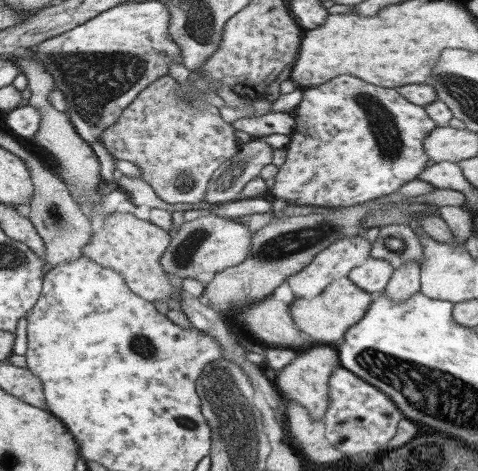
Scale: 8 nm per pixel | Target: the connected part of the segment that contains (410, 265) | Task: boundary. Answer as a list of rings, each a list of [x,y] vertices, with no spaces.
[[[414,260],[403,262],[391,272],[384,293],[393,301],[403,301],[419,290],[419,264]]]

